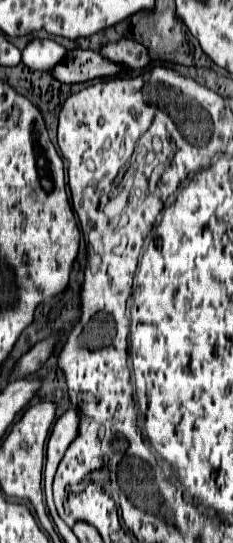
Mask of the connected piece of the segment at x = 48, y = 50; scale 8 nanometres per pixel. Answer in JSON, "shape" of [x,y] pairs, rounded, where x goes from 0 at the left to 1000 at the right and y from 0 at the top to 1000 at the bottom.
{"shape":[[[137,72],[112,90],[94,94],[94,116],[137,123],[137,127],[172,127],[172,131],[206,131],[223,127],[240,116],[258,116],[283,101],[283,90],[266,83],[249,83],[223,72]]]}

